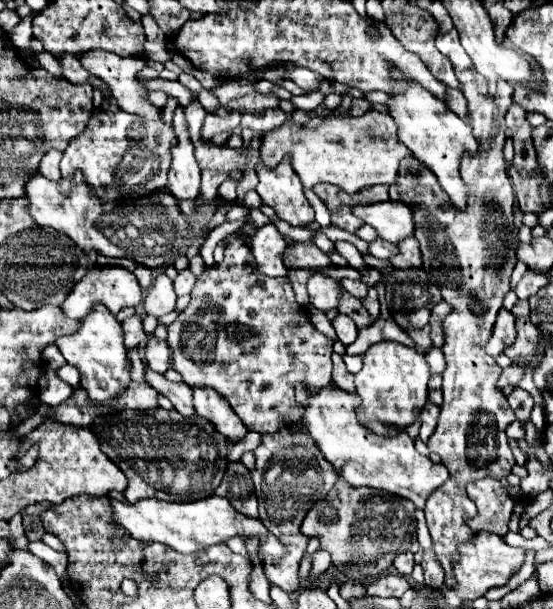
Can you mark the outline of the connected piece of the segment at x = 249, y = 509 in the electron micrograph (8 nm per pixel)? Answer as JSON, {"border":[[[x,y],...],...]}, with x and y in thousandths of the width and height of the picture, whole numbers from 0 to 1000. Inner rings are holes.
{"border":[[[438,759],[412,762],[409,778],[405,778],[398,798],[387,805],[387,811],[409,814],[430,841],[438,841],[445,847],[467,847],[467,828],[463,828],[452,772]]]}

